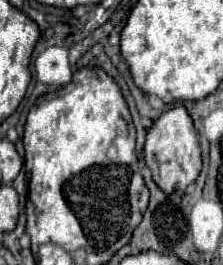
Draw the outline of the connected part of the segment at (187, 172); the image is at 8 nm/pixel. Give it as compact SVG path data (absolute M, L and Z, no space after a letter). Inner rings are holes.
M183 105L161 113L153 121L151 129L147 131L143 153L145 153L145 163L153 173L153 181L165 193L185 191L187 185L191 185L197 179L197 175L201 171L201 147L197 141L197 131L193 127L193 119Z

